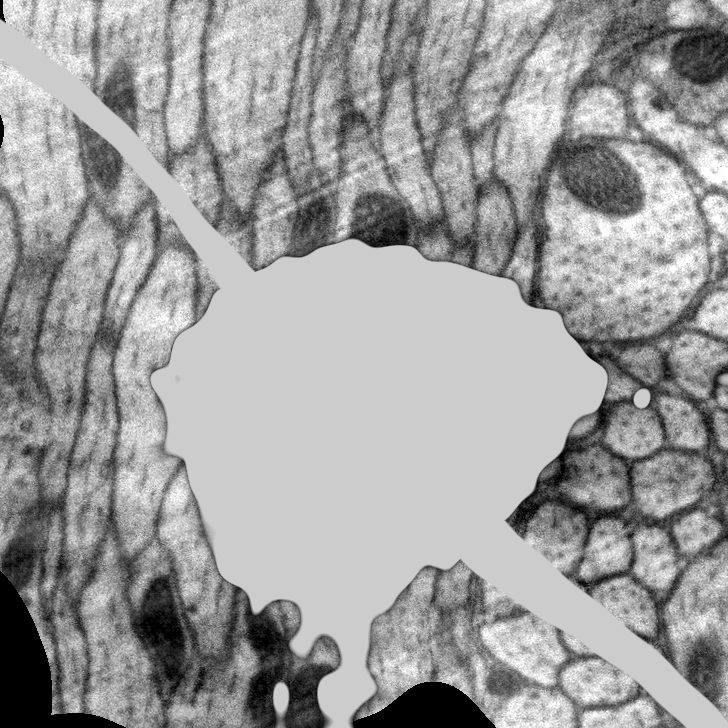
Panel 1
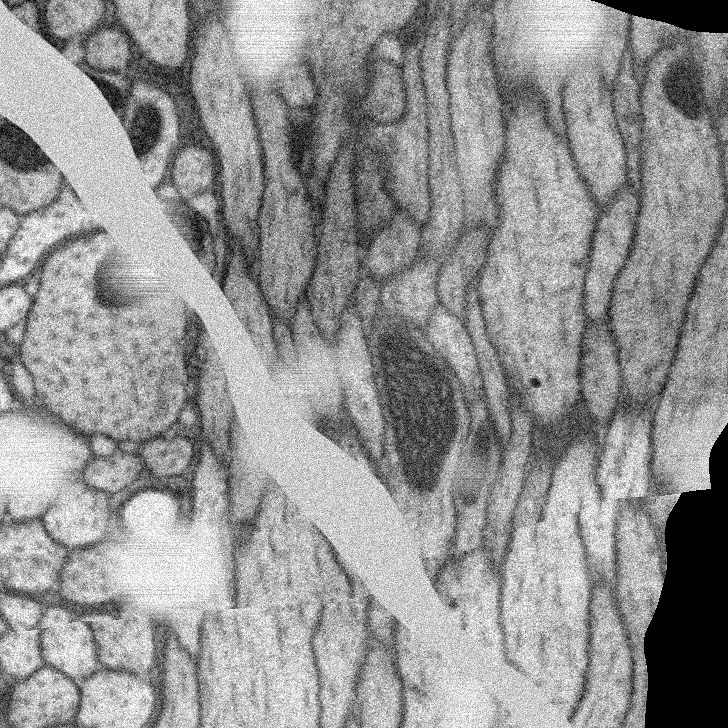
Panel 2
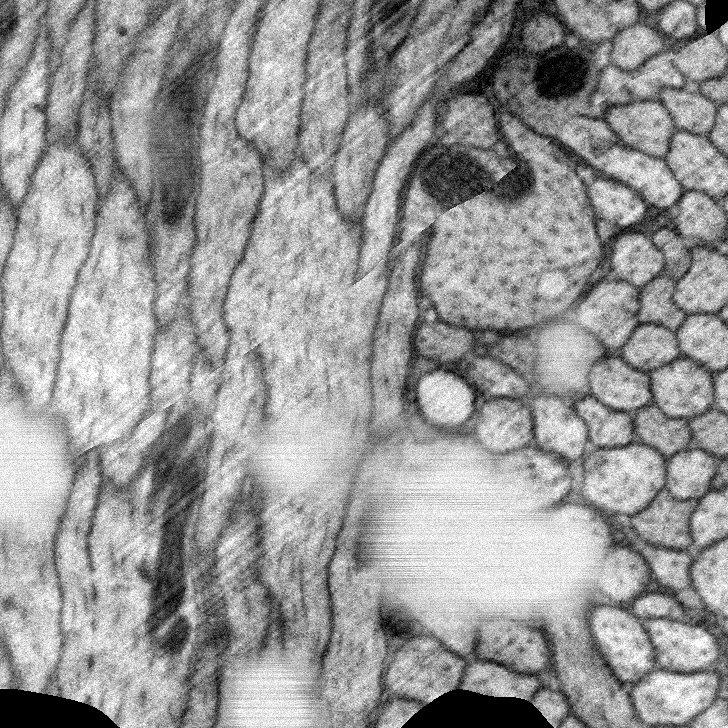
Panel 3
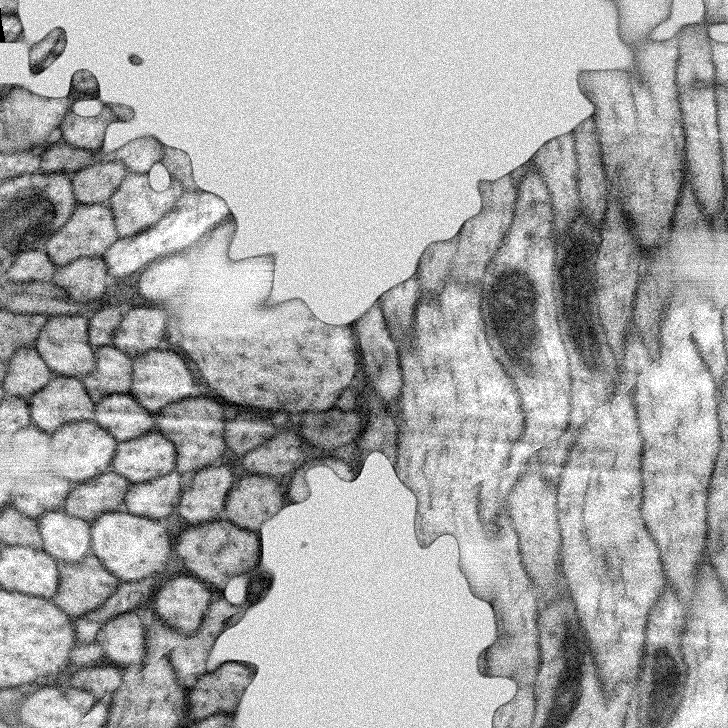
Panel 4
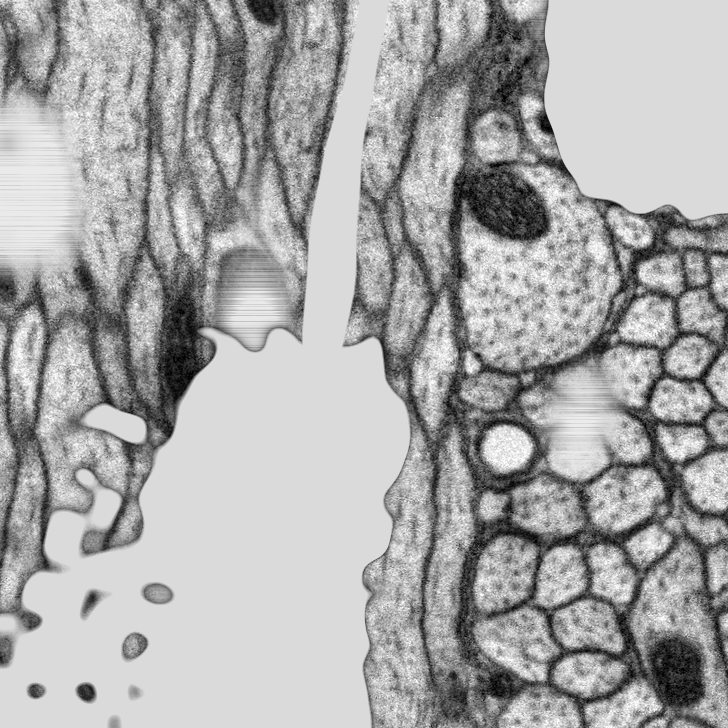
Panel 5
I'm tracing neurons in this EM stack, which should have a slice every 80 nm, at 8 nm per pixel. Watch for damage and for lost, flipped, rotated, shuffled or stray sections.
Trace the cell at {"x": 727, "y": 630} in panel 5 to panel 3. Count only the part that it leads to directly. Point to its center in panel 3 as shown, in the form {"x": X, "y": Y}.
{"x": 656, "y": 604}

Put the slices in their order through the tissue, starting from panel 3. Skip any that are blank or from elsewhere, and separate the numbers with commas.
3, 4, 1, 5, 2

